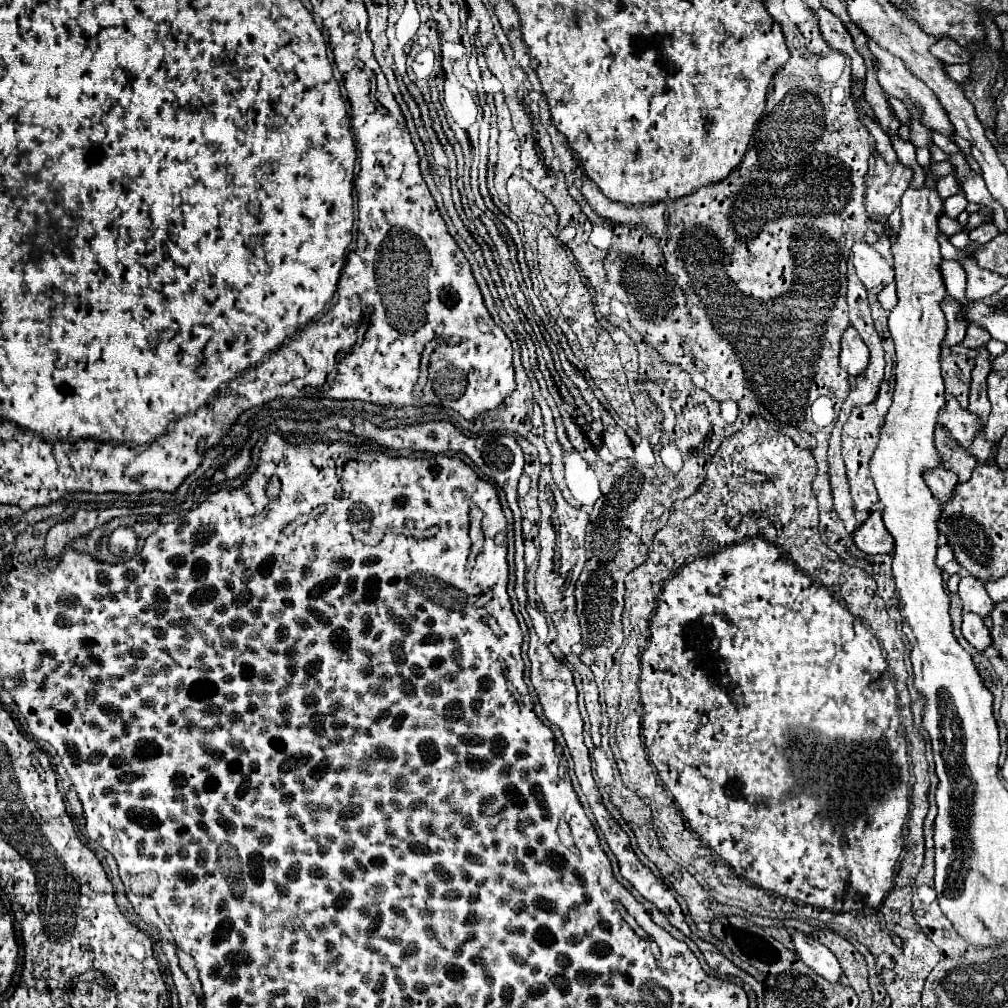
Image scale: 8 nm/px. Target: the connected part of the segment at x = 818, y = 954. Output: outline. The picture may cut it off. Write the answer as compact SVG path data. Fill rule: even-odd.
M794 929L790 933L794 949L800 951L800 955L806 955L806 965L818 973L820 977L836 983L842 975L840 963L836 961L836 957L832 955L832 951L828 947L824 947L820 941L816 941L812 935L806 935L798 929Z

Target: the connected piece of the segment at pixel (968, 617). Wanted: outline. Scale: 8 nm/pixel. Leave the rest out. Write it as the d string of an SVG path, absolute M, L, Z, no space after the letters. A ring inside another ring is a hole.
M964 613L962 615L962 635L978 651L984 651L992 643L990 631L988 631L984 619L980 615L976 615L976 613Z

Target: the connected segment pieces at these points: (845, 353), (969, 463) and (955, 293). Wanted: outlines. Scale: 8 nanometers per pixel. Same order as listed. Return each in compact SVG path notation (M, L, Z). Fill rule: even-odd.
M848 327L844 331L840 345L842 345L840 367L844 371L848 371L848 375L852 375L852 377L860 375L868 365L868 347L864 345L864 341L860 339L860 335L856 333L854 327Z
M940 425L934 433L934 445L938 449L938 455L942 457L942 465L958 475L958 483L968 481L972 469L976 467L976 459L970 457L960 445L956 445Z
M944 261L942 263L942 277L944 277L944 285L946 285L948 293L956 301L962 303L966 297L966 273L960 269L960 265L956 261Z

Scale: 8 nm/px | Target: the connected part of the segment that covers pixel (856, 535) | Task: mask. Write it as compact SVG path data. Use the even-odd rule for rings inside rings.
M880 511L870 513L870 517L852 533L852 539L856 547L868 555L892 553L894 549L894 541L890 533L886 533L886 527L882 525Z

